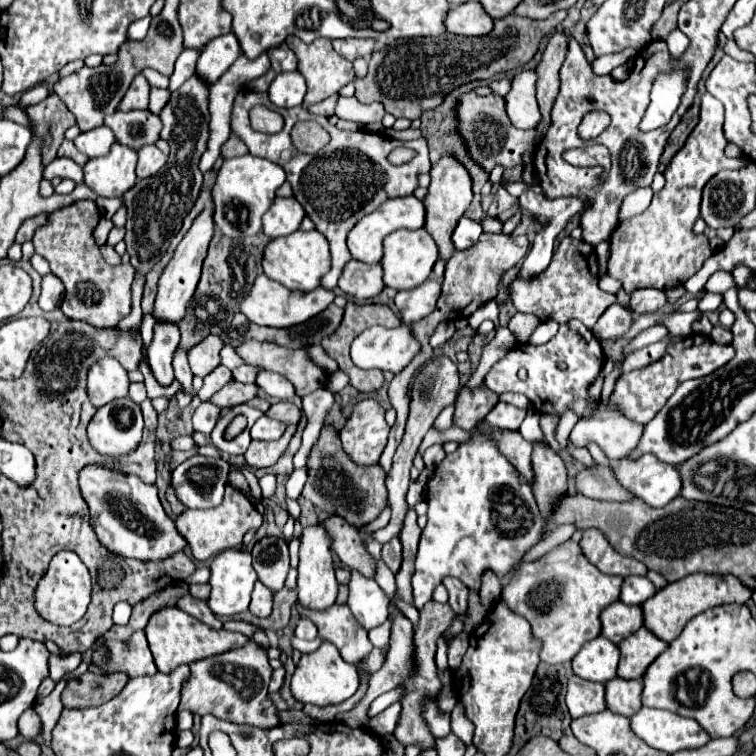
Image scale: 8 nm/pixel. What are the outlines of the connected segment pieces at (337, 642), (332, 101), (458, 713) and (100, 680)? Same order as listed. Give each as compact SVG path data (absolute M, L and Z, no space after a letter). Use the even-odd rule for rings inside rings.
M296 602L296 610L300 618L312 620L318 626L318 636L332 642L340 650L340 656L350 664L364 660L374 648L368 640L368 632L356 622L346 604L334 604L320 614L304 614L304 608L300 606L300 602Z
M338 94L326 98L324 102L318 102L314 106L306 106L312 114L324 114L324 116L332 116L334 114L334 106L336 106L336 100L338 100Z
M456 706L454 712L450 714L450 728L466 746L470 746L472 744L472 736L474 736L474 726L468 720L464 720L462 714L464 714L464 710L460 706Z
M86 672L82 678L68 682L68 686L62 692L62 704L68 708L100 706L112 696L116 696L126 682L128 682L126 674L102 676Z

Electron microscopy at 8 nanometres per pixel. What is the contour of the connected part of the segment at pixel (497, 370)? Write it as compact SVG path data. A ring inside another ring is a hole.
M570 320L560 326L558 334L540 346L532 344L520 344L518 348L510 350L502 360L498 360L490 372L486 374L484 384L496 392L522 392L530 398L532 406L538 412L562 416L564 410L574 408L580 418L588 418L594 408L586 410L588 406L588 388L594 382L594 378L600 372L602 364L602 350L600 350L600 340L594 336L592 330L584 328L578 320ZM526 368L528 376L526 380L518 378L518 370Z

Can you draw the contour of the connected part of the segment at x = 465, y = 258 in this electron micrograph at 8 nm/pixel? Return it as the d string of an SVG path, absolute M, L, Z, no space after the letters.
M482 234L480 240L472 248L462 250L462 252L454 252L450 256L450 260L446 262L446 272L444 272L444 282L442 282L442 296L438 298L436 310L430 316L426 316L424 320L418 320L416 324L412 324L412 336L416 336L416 340L420 342L420 352L414 356L414 360L400 374L394 376L394 380L390 382L390 388L388 388L390 404L396 410L396 424L390 430L388 446L384 448L382 458L380 458L380 466L384 468L386 474L392 468L392 456L394 456L394 452L396 452L400 440L402 440L406 418L408 418L408 400L410 400L408 398L408 384L410 384L414 372L426 360L432 358L432 346L428 344L428 338L432 336L434 328L440 322L444 322L444 320L456 320L458 316L462 318L466 312L470 316L482 304L486 304L488 300L496 298L496 294L498 294L498 282L500 282L502 274L508 272L512 266L516 266L526 256L528 246L530 246L530 242L526 240L526 236L516 236L516 234L510 234L510 236L504 236L504 234Z

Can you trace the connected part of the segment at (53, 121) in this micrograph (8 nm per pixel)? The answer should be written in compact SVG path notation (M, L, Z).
M50 94L46 100L26 108L26 112L34 122L38 136L44 139L42 161L48 164L56 158L56 150L64 142L64 132L76 124L76 118L56 94Z

